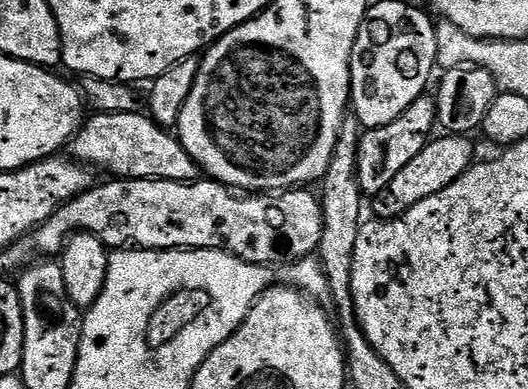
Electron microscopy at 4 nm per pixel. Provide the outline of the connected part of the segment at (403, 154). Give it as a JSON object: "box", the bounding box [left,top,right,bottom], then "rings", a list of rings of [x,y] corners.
{"box":[358,95,437,196],"rings":[[[422,95],[409,110],[399,115],[393,123],[384,127],[368,129],[361,137],[358,148],[358,180],[364,195],[374,196],[393,180],[402,167],[415,158],[430,143],[432,130],[437,126],[434,99]]]}

